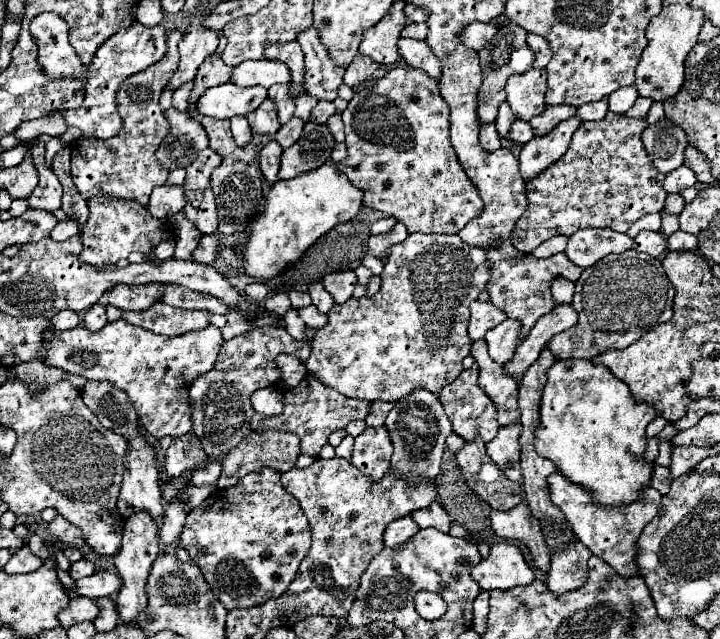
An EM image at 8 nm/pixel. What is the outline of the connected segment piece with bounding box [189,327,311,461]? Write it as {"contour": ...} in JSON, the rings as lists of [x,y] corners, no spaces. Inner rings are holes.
{"contour":[[[255,327],[231,341],[225,341],[219,351],[219,363],[211,373],[197,377],[189,389],[191,423],[193,433],[201,439],[205,453],[221,461],[247,433],[251,433],[251,417],[255,409],[249,403],[253,391],[275,385],[281,381],[281,369],[277,367],[277,355],[295,355],[299,361],[307,361],[311,347],[293,339],[285,327]]]}

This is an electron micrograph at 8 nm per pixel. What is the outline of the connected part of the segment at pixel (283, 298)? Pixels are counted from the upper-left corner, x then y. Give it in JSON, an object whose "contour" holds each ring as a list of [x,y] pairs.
{"contour":[[[275,293],[273,297],[265,299],[265,307],[267,307],[269,311],[277,313],[277,315],[285,315],[285,313],[289,311],[291,303],[289,303],[289,297],[287,297],[287,293]]]}

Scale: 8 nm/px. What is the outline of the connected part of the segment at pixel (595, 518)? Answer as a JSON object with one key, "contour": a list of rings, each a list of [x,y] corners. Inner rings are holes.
{"contour":[[[553,473],[547,481],[551,487],[551,499],[565,513],[565,519],[573,527],[573,533],[579,537],[579,541],[585,547],[589,547],[591,553],[595,553],[597,557],[607,561],[621,577],[629,579],[629,577],[639,575],[637,541],[639,541],[643,527],[657,515],[663,495],[659,491],[655,491],[653,487],[643,487],[639,491],[639,501],[633,501],[631,505],[605,507],[605,505],[599,505],[595,501],[595,497],[591,497],[591,493],[587,493],[587,489],[583,489],[581,485],[565,481],[565,477],[561,473]]]}

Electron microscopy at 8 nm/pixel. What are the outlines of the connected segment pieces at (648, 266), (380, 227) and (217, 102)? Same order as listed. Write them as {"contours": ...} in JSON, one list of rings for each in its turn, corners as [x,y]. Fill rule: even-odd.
{"contours":[[[[633,249],[621,255],[605,255],[593,267],[583,269],[575,283],[571,305],[579,315],[577,323],[551,337],[547,347],[557,359],[593,359],[611,349],[627,349],[649,329],[673,317],[673,295],[675,287],[667,279],[659,259]]],[[[385,217],[385,219],[379,219],[371,225],[371,235],[385,235],[391,231],[391,227],[395,225],[395,219],[393,217]]],[[[229,81],[207,89],[197,101],[197,109],[199,113],[209,115],[213,119],[231,119],[235,115],[247,115],[249,111],[257,109],[265,97],[267,89],[259,85],[239,87],[231,85]]]]}

